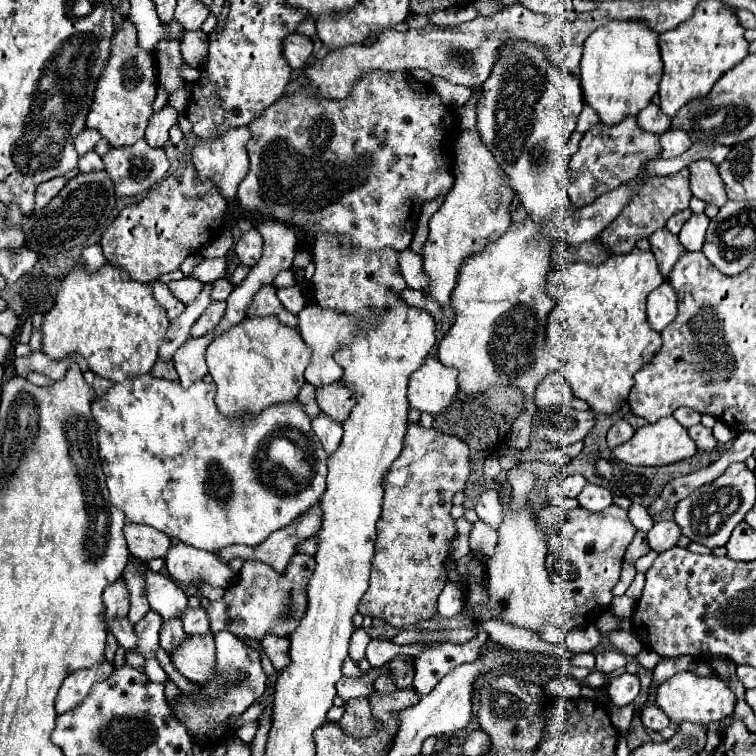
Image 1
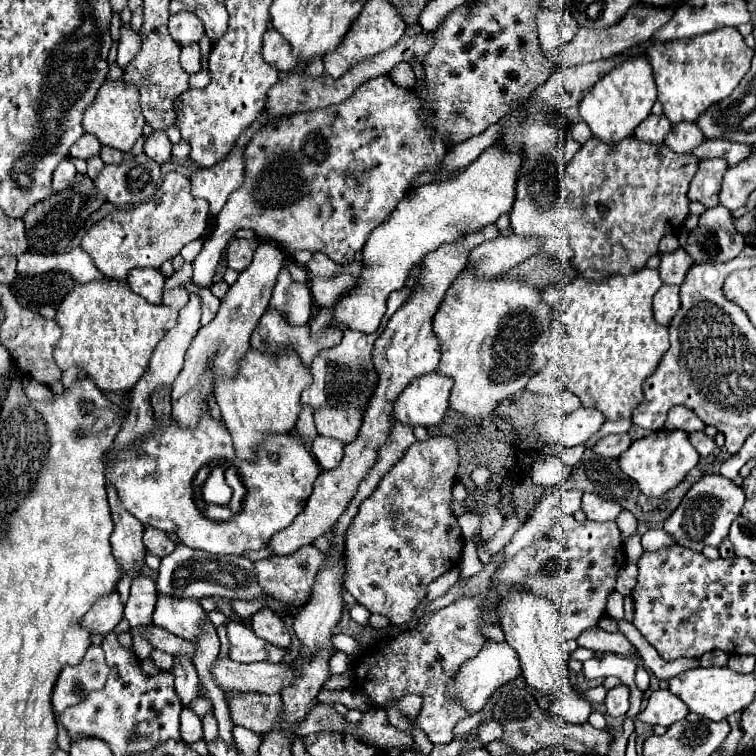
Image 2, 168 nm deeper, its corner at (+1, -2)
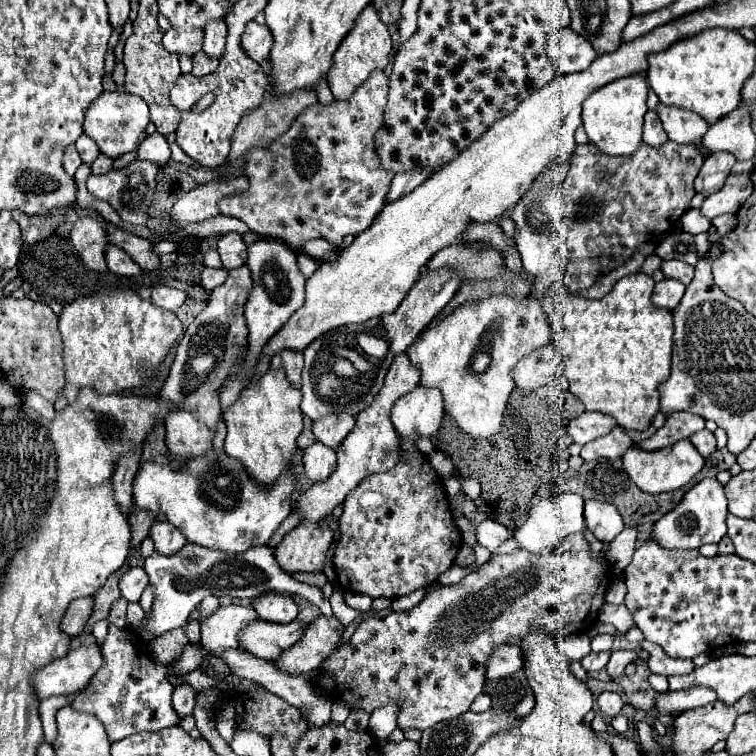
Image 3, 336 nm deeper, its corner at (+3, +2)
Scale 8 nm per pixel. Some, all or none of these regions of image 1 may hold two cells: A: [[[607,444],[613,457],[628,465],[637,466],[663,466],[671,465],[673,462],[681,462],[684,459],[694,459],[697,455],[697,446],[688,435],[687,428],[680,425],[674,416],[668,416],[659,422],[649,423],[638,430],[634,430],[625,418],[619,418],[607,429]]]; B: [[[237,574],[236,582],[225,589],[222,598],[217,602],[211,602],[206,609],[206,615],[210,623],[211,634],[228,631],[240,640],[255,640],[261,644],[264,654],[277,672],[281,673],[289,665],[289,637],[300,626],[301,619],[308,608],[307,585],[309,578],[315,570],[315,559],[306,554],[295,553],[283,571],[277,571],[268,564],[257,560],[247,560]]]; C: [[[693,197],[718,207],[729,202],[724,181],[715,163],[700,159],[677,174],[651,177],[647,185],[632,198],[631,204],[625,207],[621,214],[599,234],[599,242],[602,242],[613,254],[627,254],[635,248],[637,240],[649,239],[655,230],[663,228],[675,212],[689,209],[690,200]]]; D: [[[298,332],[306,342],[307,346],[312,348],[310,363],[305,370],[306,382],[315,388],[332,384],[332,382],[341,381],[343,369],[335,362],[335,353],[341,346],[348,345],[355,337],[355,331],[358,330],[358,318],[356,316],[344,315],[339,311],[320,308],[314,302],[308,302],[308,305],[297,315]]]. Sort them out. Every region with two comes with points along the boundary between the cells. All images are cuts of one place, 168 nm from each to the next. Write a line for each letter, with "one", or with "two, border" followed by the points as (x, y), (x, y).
A: two, border (635, 430), (626, 441), (611, 449)
B: two, border (288, 638), (267, 633), (260, 643)
C: two, border (687, 169), (689, 190), (693, 196)
D: one

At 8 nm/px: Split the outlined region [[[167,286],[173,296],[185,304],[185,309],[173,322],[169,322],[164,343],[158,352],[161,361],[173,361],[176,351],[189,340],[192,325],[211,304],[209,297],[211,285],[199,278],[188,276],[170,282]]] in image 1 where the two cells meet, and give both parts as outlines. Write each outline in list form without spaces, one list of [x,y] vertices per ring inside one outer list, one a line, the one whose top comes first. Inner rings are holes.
[[[188,276],[182,278],[182,280],[170,282],[167,286],[173,296],[178,298],[178,301],[188,305],[198,298],[204,284],[205,282],[202,282],[199,278]]]
[[[205,283],[198,298],[196,298],[194,302],[185,305],[184,312],[179,314],[173,322],[169,322],[164,343],[162,343],[158,352],[158,357],[161,361],[173,361],[176,351],[189,340],[192,325],[198,321],[200,315],[203,314],[209,304],[211,304],[209,297],[210,289],[211,285]]]

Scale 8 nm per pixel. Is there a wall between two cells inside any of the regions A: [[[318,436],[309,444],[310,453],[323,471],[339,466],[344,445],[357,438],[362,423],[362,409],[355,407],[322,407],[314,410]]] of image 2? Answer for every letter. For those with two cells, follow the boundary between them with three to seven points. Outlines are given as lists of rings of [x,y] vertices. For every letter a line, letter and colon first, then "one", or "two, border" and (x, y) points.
A: two, border (318, 435), (338, 439), (343, 445)

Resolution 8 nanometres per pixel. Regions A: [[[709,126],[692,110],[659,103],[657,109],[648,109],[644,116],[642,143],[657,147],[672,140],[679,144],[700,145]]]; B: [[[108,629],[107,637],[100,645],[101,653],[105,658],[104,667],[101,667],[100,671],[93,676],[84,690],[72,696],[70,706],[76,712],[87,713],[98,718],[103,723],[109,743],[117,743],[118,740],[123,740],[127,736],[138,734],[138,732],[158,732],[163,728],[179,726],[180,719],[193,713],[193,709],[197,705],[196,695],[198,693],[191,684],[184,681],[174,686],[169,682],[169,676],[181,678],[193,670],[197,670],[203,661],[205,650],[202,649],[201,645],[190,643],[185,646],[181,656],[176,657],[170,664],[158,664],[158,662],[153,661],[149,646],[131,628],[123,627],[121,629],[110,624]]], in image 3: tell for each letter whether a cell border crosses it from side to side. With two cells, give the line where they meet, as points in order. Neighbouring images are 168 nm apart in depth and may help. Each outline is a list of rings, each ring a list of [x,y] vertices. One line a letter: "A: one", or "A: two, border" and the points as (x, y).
A: two, border (656, 109), (662, 124), (668, 139)
B: two, border (175, 686), (171, 695), (171, 704), (173, 711), (179, 719)

